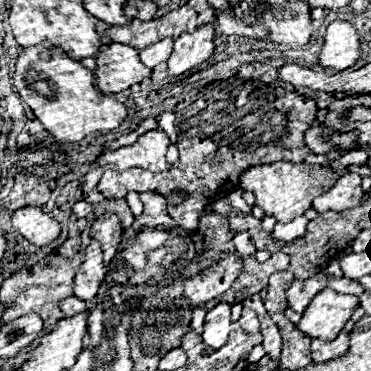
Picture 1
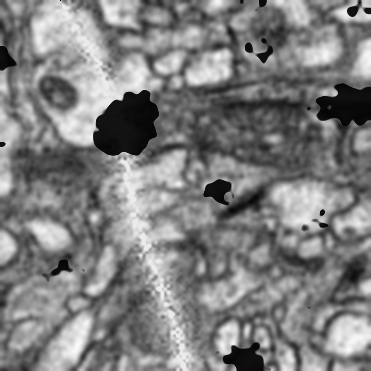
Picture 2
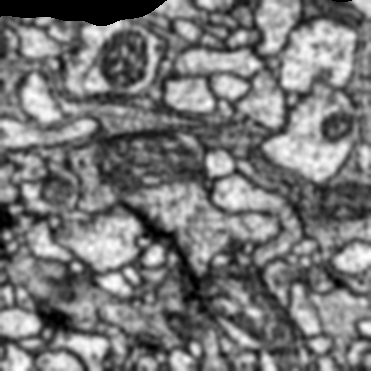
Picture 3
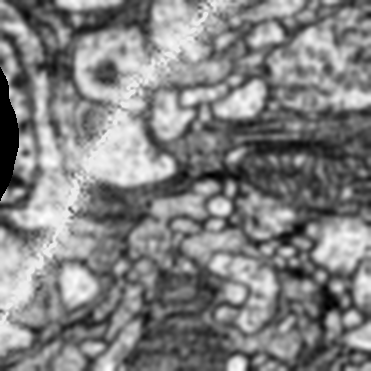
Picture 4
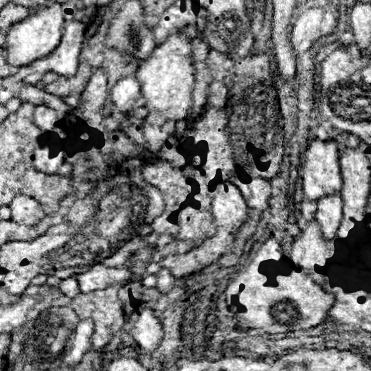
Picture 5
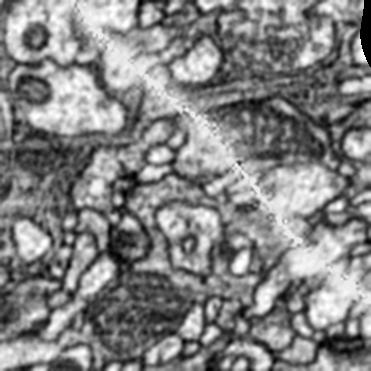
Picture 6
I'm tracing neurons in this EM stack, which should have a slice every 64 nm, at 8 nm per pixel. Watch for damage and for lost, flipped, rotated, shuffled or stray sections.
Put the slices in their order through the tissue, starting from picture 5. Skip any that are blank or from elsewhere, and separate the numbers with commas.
5, 3, 1, 2, 4, 6

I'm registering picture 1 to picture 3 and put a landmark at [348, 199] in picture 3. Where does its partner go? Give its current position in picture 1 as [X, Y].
[34, 156]

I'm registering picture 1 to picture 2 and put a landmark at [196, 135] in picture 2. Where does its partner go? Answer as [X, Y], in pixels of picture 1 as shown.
[177, 120]

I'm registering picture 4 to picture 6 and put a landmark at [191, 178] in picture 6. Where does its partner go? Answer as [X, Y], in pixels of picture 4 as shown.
[249, 234]

